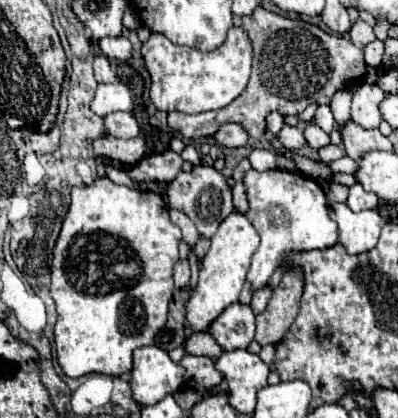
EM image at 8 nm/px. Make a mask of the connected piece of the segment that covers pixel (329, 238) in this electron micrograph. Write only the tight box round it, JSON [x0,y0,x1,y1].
[245,170,337,292]

